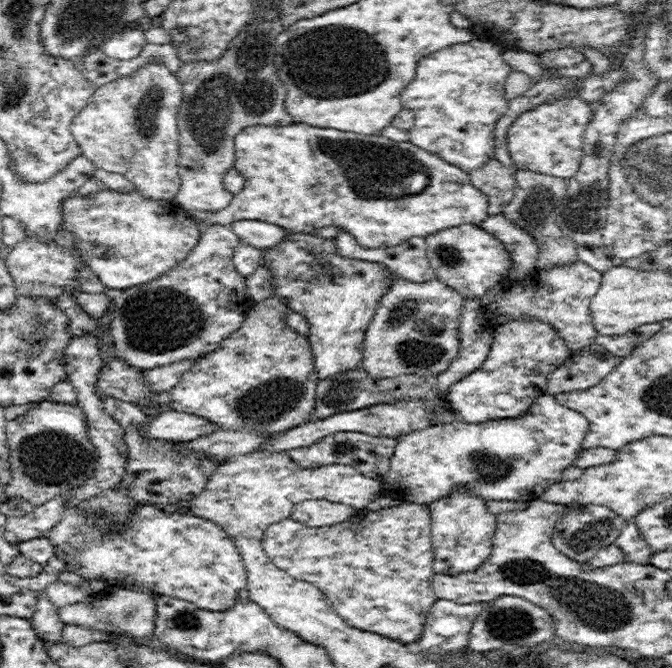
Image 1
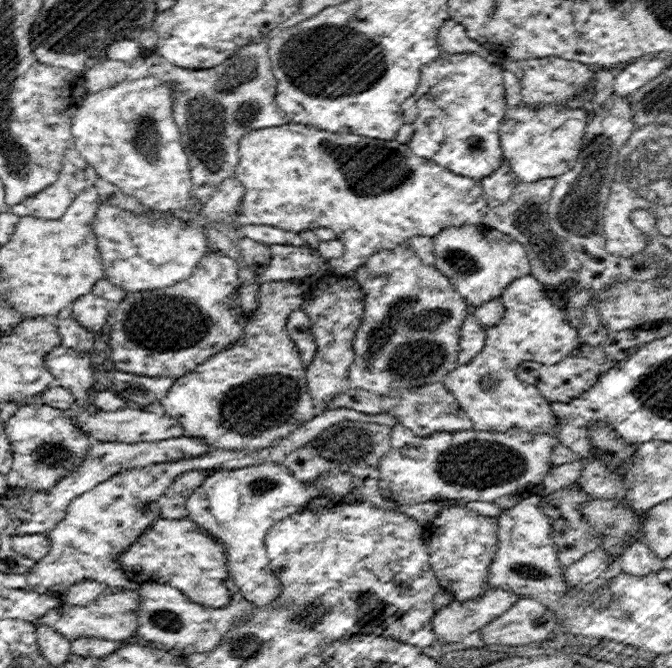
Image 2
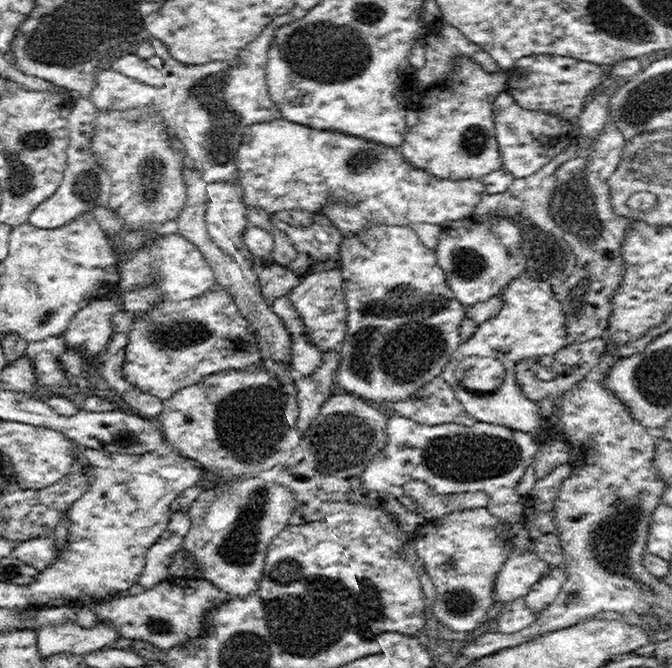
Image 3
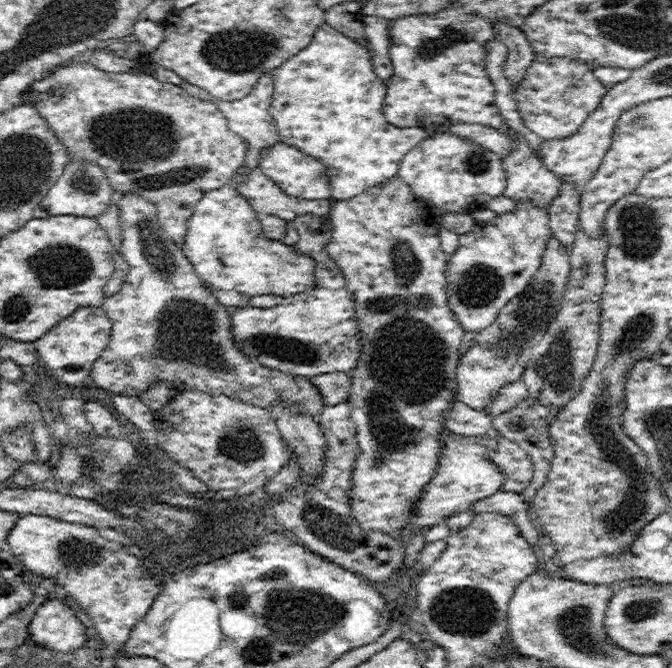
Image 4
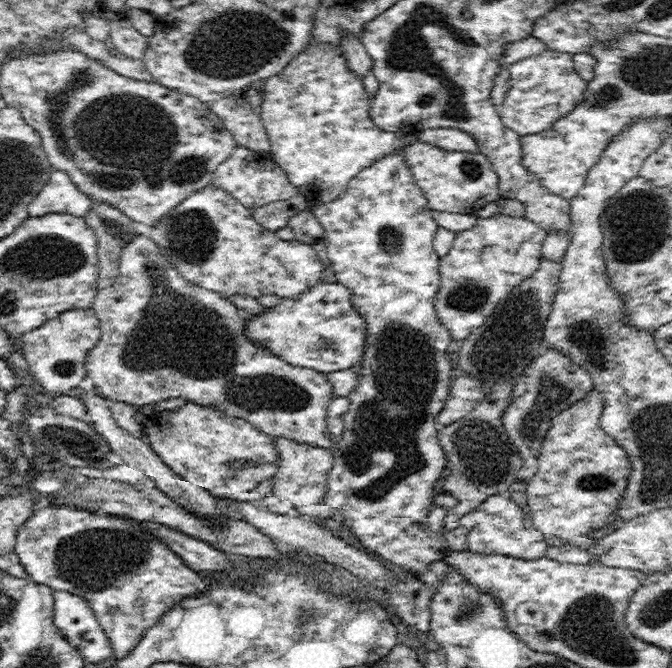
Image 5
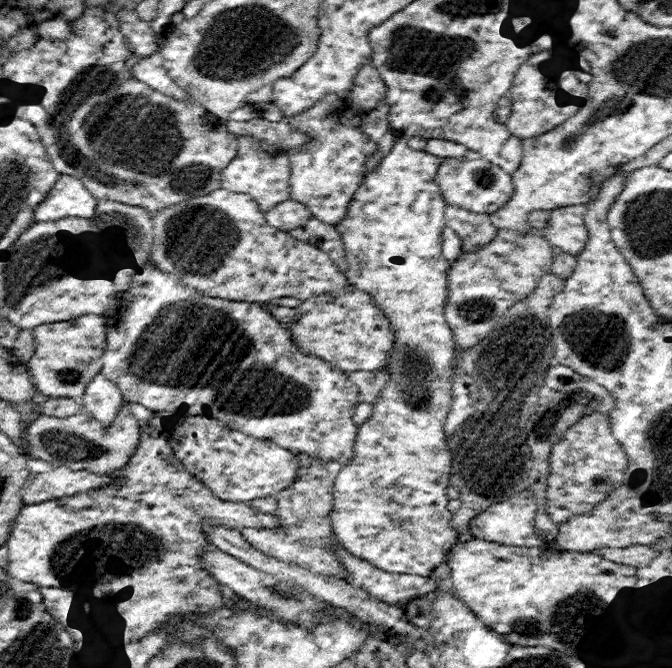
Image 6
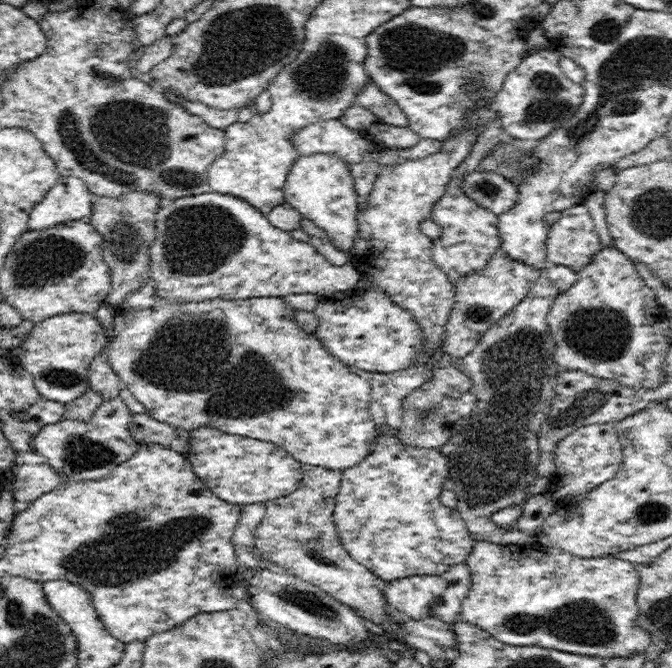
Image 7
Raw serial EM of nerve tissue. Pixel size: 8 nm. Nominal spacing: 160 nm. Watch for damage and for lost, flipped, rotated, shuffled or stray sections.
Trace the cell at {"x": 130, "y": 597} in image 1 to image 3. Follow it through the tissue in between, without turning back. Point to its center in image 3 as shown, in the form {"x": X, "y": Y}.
{"x": 70, "y": 638}

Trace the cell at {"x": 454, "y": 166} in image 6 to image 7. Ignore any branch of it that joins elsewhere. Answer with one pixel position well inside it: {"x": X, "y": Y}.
{"x": 498, "y": 194}

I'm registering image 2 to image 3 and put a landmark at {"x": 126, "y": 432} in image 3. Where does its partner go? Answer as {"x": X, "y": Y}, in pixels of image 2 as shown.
{"x": 123, "y": 424}

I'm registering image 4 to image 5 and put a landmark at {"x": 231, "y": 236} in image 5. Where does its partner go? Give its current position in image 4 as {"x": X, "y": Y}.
{"x": 240, "y": 238}

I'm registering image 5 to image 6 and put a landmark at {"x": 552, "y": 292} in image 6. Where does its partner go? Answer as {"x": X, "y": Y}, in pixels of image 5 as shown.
{"x": 543, "y": 290}

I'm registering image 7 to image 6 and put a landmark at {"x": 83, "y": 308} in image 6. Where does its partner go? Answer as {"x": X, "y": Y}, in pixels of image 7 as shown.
{"x": 83, "y": 308}

